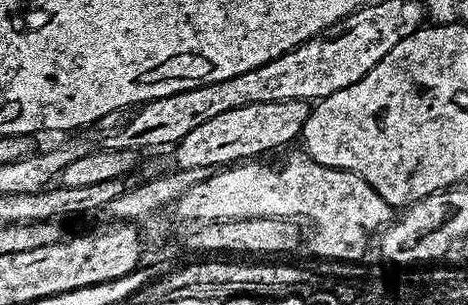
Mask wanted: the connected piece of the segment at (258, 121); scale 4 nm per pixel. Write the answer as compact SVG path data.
M279 100L269 104L245 104L245 108L233 108L229 112L221 112L221 116L213 116L213 120L205 120L205 124L197 124L189 136L175 143L174 165L178 169L226 168L248 160L267 156L270 150L279 150L291 141L298 139L305 128L305 120L311 115L311 106L301 100Z

